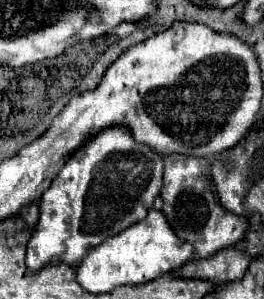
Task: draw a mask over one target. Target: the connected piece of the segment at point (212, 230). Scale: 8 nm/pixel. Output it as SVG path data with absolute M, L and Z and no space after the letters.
M170 154L164 160L164 188L162 188L162 212L166 214L170 226L174 228L176 236L192 242L198 256L212 256L218 250L230 248L244 240L248 230L248 218L236 216L228 212L214 190L214 182L210 176L210 162L208 158L196 158L196 156L182 156L182 154Z

